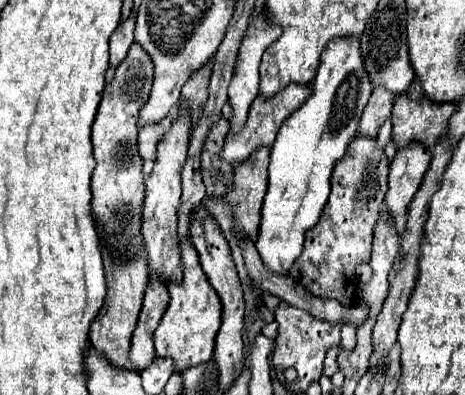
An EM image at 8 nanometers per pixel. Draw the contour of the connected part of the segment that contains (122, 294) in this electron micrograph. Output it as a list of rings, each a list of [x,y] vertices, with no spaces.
[[[106,247],[102,249],[104,255],[104,269],[106,269],[106,301],[96,317],[96,321],[92,323],[90,329],[90,343],[92,347],[104,355],[104,359],[114,365],[116,369],[126,369],[126,371],[134,371],[140,373],[136,369],[136,365],[132,365],[132,361],[128,359],[128,351],[130,351],[130,341],[132,341],[132,333],[136,329],[136,321],[138,321],[138,313],[142,309],[142,299],[144,299],[144,289],[148,285],[148,263],[146,259],[134,259],[134,261],[126,261],[126,263],[118,263],[110,259],[110,253],[106,251]]]

